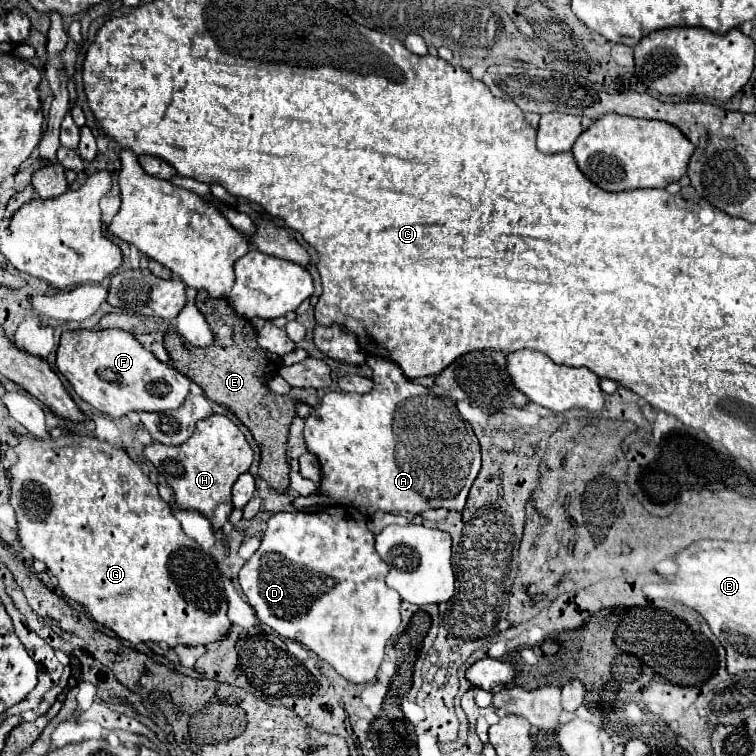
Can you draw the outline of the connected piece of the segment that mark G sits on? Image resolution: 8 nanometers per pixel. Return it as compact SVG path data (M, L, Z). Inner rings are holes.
M68 433L67 436L59 436L59 438L49 436L45 440L33 436L33 434L17 436L17 438L19 438L19 444L13 446L13 450L17 452L17 464L9 470L13 476L11 506L17 510L17 524L19 524L17 534L21 538L21 544L31 552L31 556L35 560L45 562L47 570L59 578L59 586L67 598L85 606L95 622L111 628L119 638L123 638L131 644L165 642L169 648L175 648L179 644L207 646L207 644L213 644L213 642L219 642L225 638L225 634L231 628L231 622L227 618L227 596L225 596L225 588L221 584L217 566L213 566L211 556L205 554L203 550L199 550L199 544L183 532L179 520L171 512L171 506L159 496L157 484L151 482L151 478L139 468L137 462L133 462L129 458L129 454L125 450L113 448L105 440L97 440L93 436L76 433Z

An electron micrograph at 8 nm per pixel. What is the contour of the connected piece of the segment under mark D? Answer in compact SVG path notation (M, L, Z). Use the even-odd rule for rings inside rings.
M329 506L329 508L323 508L321 512L279 512L279 514L273 514L269 518L269 528L263 536L263 542L261 542L261 548L247 560L247 564L241 568L239 572L239 584L241 584L241 590L243 594L247 596L249 604L255 608L259 620L267 626L271 626L279 636L283 638L289 638L289 640L297 640L301 642L303 646L307 646L311 652L315 652L321 660L329 662L343 678L351 680L351 682L371 682L383 662L383 656L385 656L385 644L387 640L395 634L395 630L399 628L401 624L401 614L399 614L399 608L401 608L401 598L395 590L391 590L387 584L385 584L385 576L389 572L387 564L381 560L381 556L377 554L375 550L375 536L373 532L367 528L367 522L365 522L365 516L355 510L355 508L349 508L349 506Z

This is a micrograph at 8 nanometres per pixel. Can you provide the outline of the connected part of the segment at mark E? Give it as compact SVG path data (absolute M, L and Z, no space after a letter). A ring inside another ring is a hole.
M235 316L235 342L231 346L209 346L195 348L189 346L179 334L165 336L165 348L173 360L173 366L185 374L189 380L199 384L205 396L219 406L233 412L253 434L255 442L261 448L259 476L277 492L285 492L289 486L289 460L287 460L287 434L291 420L295 418L293 396L281 396L267 388L269 366L277 364L271 360L271 354L257 344L257 332L251 322Z

